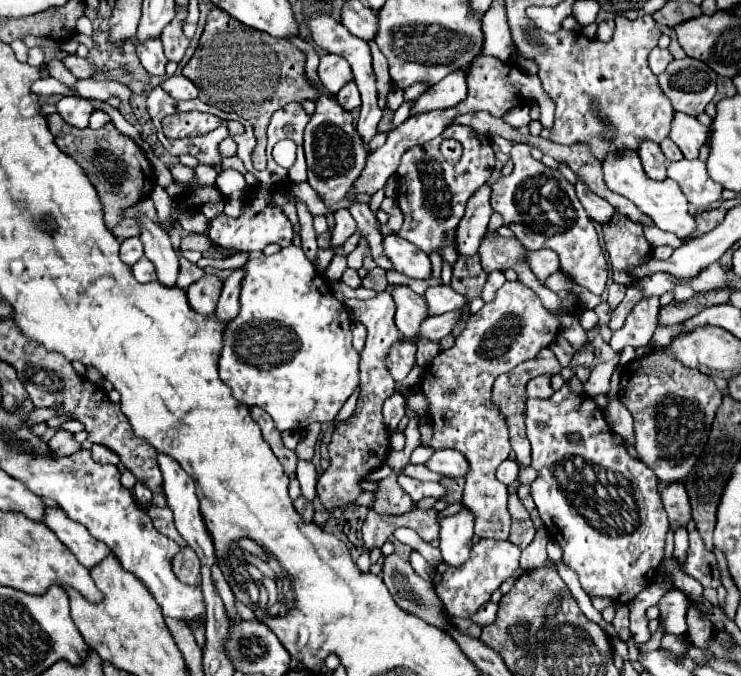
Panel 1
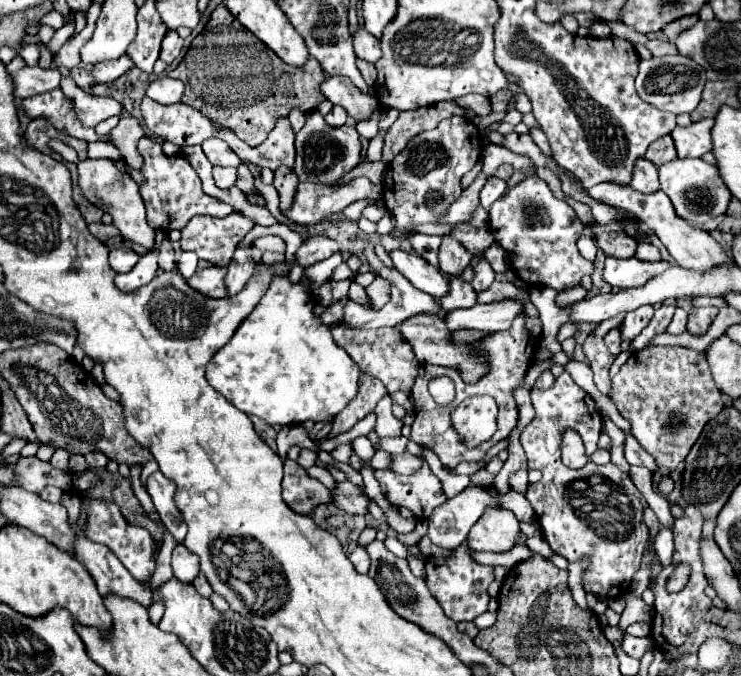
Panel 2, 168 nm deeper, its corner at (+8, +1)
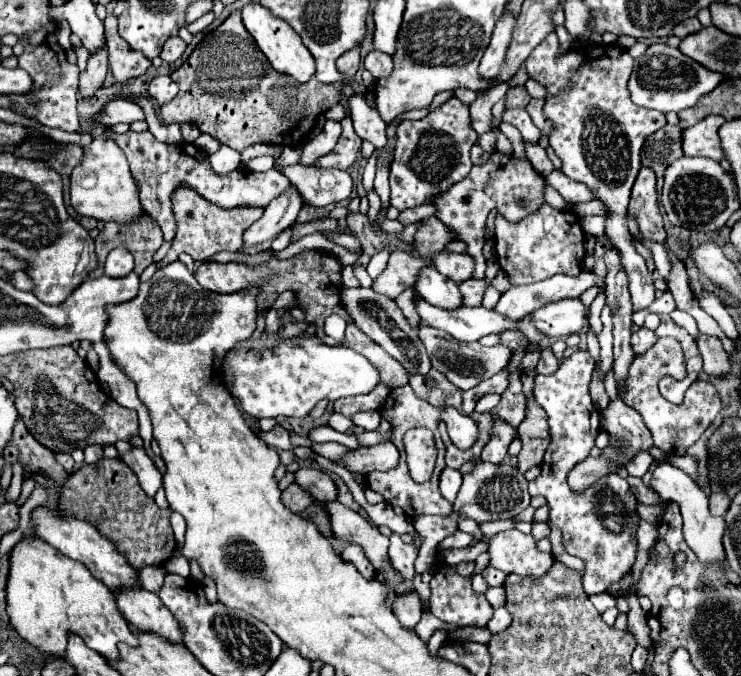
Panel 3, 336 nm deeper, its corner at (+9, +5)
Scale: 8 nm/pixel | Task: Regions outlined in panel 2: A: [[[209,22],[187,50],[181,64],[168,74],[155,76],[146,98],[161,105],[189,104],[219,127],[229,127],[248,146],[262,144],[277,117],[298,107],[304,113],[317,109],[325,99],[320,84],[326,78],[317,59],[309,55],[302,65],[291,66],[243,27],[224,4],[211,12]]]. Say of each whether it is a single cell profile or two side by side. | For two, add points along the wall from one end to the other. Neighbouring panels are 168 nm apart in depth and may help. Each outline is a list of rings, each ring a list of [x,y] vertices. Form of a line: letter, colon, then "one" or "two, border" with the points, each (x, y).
A: two, border (166, 74), (177, 78), (183, 85), (182, 100)

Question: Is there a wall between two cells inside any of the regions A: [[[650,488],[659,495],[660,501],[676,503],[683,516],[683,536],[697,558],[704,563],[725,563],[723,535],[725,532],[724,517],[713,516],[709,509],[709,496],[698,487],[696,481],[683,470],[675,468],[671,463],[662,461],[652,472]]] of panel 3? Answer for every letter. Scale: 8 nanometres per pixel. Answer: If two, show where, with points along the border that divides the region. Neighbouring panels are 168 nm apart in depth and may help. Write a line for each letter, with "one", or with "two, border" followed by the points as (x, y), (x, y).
A: one

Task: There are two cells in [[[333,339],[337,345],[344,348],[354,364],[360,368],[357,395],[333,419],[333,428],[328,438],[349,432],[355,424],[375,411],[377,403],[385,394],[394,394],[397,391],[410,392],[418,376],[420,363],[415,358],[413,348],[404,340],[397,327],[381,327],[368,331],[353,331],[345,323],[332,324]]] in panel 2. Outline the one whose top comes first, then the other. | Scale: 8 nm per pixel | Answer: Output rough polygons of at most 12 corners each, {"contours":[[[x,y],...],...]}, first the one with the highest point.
{"contours":[[[397,327],[353,331],[333,339],[389,395],[410,392],[420,363]],[[360,371],[357,395],[334,416],[328,438],[349,432],[388,394]]]}

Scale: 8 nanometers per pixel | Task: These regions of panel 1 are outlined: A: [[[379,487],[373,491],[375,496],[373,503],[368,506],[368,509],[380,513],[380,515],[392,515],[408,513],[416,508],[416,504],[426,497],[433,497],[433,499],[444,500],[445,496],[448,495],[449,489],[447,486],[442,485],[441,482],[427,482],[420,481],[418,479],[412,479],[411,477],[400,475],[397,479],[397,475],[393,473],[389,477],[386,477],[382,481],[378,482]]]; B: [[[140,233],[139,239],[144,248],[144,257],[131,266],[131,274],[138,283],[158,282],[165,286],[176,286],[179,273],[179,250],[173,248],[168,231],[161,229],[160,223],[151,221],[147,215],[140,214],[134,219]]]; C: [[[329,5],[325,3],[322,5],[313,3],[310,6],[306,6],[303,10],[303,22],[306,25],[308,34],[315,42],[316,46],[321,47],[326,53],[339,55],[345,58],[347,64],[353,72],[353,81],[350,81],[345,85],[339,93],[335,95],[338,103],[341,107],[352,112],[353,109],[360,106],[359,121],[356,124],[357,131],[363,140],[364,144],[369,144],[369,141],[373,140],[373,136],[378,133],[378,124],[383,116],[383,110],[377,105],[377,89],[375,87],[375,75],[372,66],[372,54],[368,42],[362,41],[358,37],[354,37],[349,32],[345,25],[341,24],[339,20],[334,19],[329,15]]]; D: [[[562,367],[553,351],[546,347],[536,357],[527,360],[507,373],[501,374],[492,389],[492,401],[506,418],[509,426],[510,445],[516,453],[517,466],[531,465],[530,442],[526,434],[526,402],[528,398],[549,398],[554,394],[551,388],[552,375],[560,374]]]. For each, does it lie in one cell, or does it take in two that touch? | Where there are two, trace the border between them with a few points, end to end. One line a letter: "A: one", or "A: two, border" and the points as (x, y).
A: two, border (397, 479), (396, 483), (415, 504)
B: two, border (144, 257), (153, 265), (157, 280)
C: two, border (354, 79), (360, 95), (360, 106)
D: two, border (551, 376), (548, 373), (535, 376), (525, 386), (525, 392), (528, 397)

